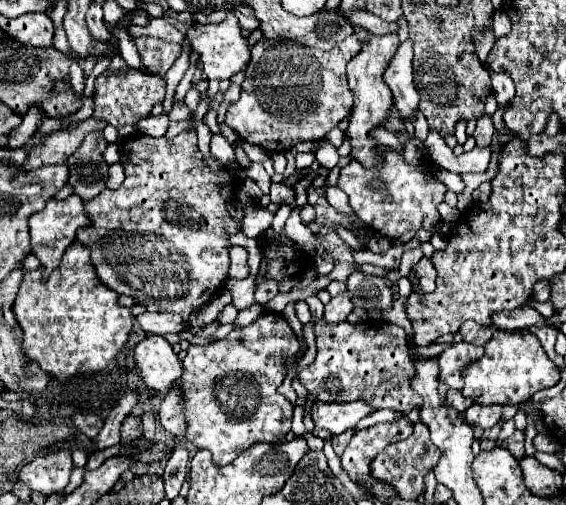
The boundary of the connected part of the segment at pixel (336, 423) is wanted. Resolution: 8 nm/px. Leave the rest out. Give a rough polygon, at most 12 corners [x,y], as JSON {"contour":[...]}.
{"contour":[[314,401],[314,423],[340,435],[356,429],[374,409],[354,403]]}

